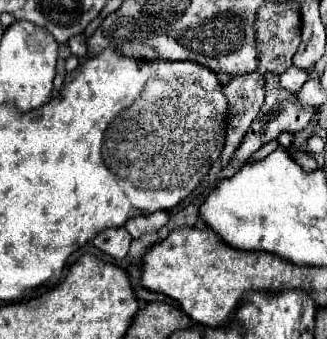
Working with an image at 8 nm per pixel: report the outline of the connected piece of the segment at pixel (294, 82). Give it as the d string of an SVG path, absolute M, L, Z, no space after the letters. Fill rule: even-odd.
M288 68L284 74L280 74L280 86L284 90L290 90L290 92L296 92L304 86L304 82L308 80L308 70L300 70L300 68Z

